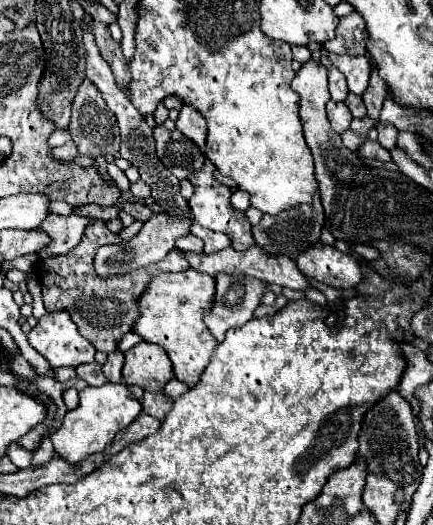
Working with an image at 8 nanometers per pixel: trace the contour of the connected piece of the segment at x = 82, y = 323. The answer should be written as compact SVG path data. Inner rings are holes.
M92 220L88 228L84 230L84 236L80 244L64 254L64 256L50 256L34 266L40 284L42 284L42 300L48 312L70 308L70 316L76 322L80 334L94 344L96 350L100 352L116 352L122 336L132 330L132 324L138 316L138 298L144 292L144 288L150 284L152 276L158 272L182 272L188 270L188 262L180 250L172 250L164 260L150 268L140 268L138 272L132 274L122 274L122 276L110 276L110 278L100 278L94 272L94 254L96 248L104 244L120 244L120 238L112 234L102 220Z

